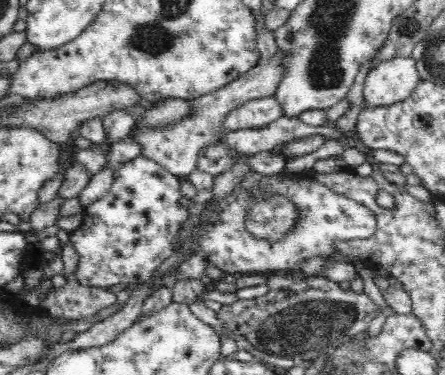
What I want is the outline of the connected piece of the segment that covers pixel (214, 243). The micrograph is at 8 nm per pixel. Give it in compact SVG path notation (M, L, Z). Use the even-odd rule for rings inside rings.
M307 170L292 176L269 177L253 172L247 181L241 182L231 193L231 197L220 201L216 212L221 216L221 221L216 224L204 222L184 246L190 247L191 241L198 239L199 234L203 235L199 254L177 269L179 279L200 279L205 275L207 263L215 264L224 274L232 275L256 271L271 274L294 271L297 263L303 263L317 255L331 255L336 250L335 241L368 239L376 233L376 217L368 207L337 195L320 183L310 181ZM274 195L289 196L300 211L300 221L297 222L299 226L283 242L267 244L253 239L253 235L245 230L245 223L253 206L261 205Z

